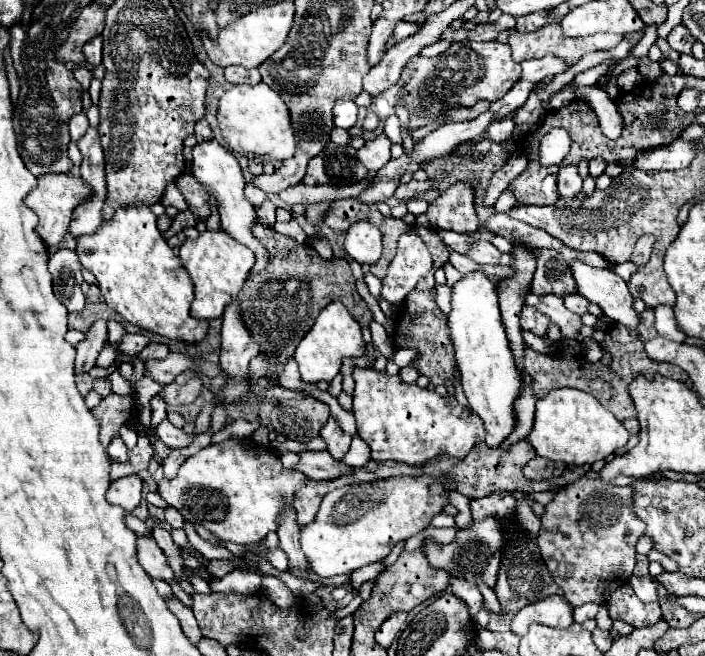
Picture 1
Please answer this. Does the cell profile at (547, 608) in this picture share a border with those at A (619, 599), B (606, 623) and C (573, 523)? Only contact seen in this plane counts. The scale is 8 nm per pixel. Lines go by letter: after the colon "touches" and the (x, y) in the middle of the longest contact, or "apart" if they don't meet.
A: apart
B: apart
C: touches (567, 601)

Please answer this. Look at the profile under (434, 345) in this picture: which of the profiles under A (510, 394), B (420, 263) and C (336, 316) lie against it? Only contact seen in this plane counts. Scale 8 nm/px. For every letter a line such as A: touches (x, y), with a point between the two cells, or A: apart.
A: touches (452, 341)
B: touches (416, 285)
C: apart

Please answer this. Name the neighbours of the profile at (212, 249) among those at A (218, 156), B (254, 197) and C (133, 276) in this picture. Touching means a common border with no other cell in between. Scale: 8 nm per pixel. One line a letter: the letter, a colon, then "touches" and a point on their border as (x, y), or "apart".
A: touches (244, 245)
B: apart
C: touches (193, 291)

